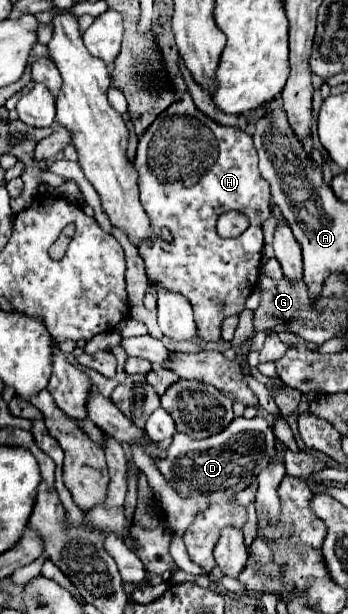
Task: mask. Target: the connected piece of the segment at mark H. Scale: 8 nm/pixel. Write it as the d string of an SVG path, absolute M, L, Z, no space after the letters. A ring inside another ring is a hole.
M184 94L142 134L134 166L138 170L140 202L150 216L151 224L158 229L167 228L172 234L172 242L156 238L154 242L142 246L140 256L146 264L148 280L152 284L162 284L166 288L172 288L174 292L184 294L194 308L198 336L206 342L216 342L220 340L220 322L226 316L240 314L244 310L246 298L256 288L260 276L264 246L260 224L262 220L270 218L272 196L268 182L258 172L258 154L252 138L238 128L228 128L212 122L212 118L208 118L194 106L192 96ZM230 210L240 210L242 214L246 214L250 218L250 228L238 238L224 240L216 234L216 220L220 214Z

